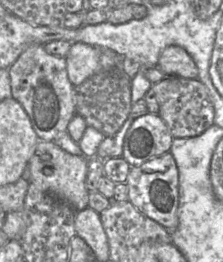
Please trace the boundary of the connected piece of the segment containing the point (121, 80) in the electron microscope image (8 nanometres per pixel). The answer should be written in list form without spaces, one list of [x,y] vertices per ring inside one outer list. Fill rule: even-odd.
[[[105,68],[93,74],[74,86],[76,114],[82,116],[88,126],[95,128],[105,137],[113,137],[131,111],[131,80],[121,68]]]

